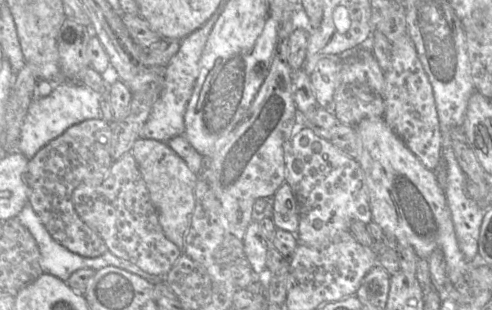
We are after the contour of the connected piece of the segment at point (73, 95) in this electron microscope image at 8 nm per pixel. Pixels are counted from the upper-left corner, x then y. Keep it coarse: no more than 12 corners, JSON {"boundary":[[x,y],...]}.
{"boundary":[[65,81],[33,99],[16,151],[31,159],[69,127],[100,118],[99,95]]}

